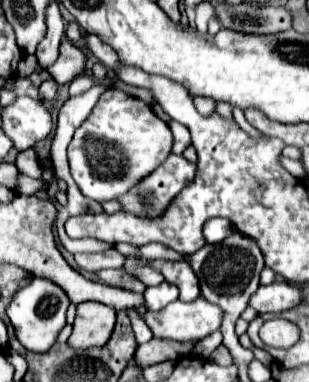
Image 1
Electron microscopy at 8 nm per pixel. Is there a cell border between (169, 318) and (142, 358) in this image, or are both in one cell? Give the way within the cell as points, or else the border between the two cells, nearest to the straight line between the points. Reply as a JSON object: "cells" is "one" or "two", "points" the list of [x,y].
{"cells":"two","points":[[154,337],[162,338],[165,340],[172,340],[175,342],[194,343]]}

